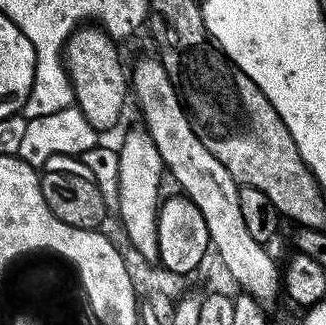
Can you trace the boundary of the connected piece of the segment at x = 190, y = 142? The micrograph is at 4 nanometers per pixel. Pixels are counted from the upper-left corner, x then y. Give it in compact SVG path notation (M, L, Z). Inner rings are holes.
M156 56L142 58L134 66L134 74L129 75L129 85L132 94L138 97L138 106L142 109L144 128L152 136L156 144L156 152L160 152L163 167L183 186L185 197L190 198L196 208L200 208L200 216L204 216L204 224L208 224L210 245L220 252L225 267L229 269L238 288L252 295L263 308L280 298L280 266L274 263L274 258L269 254L263 243L255 240L248 233L244 224L244 215L240 213L240 192L238 181L235 180L204 148L200 136L190 123L182 107L176 88L170 82L168 72L164 72L164 64Z

